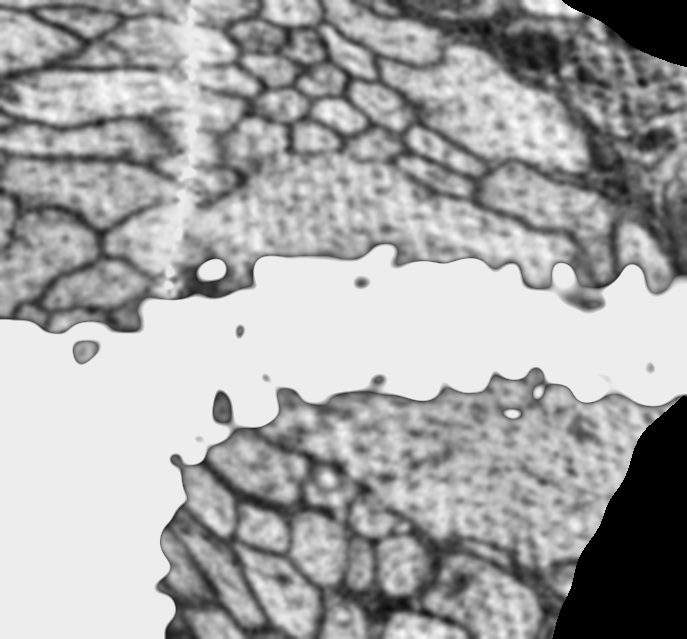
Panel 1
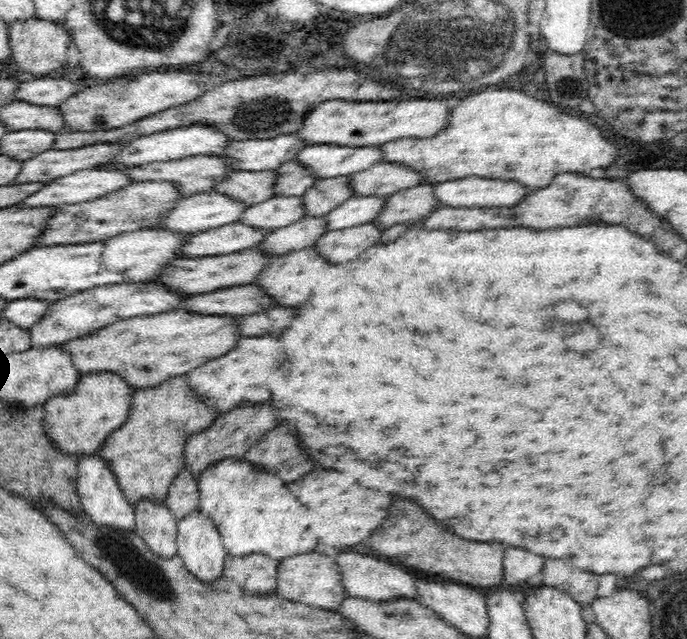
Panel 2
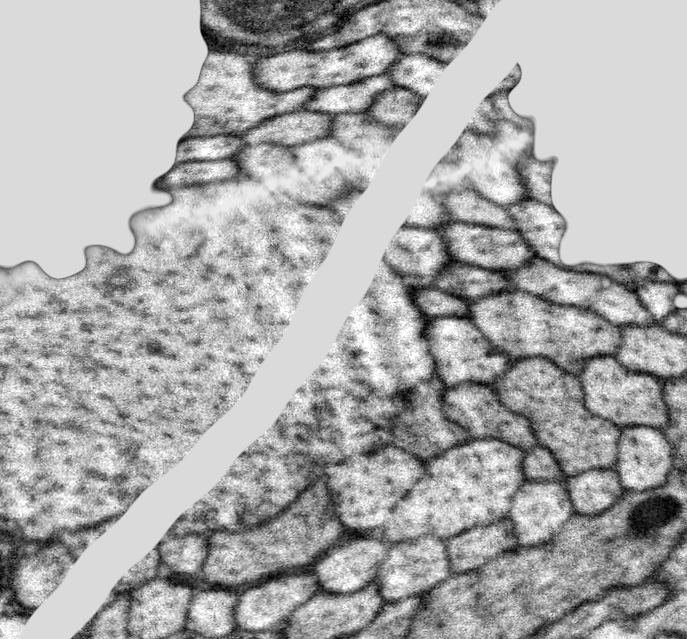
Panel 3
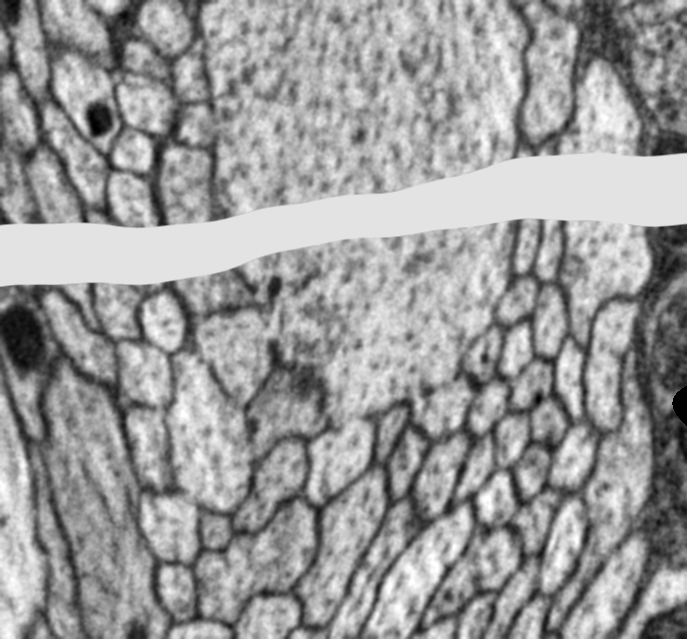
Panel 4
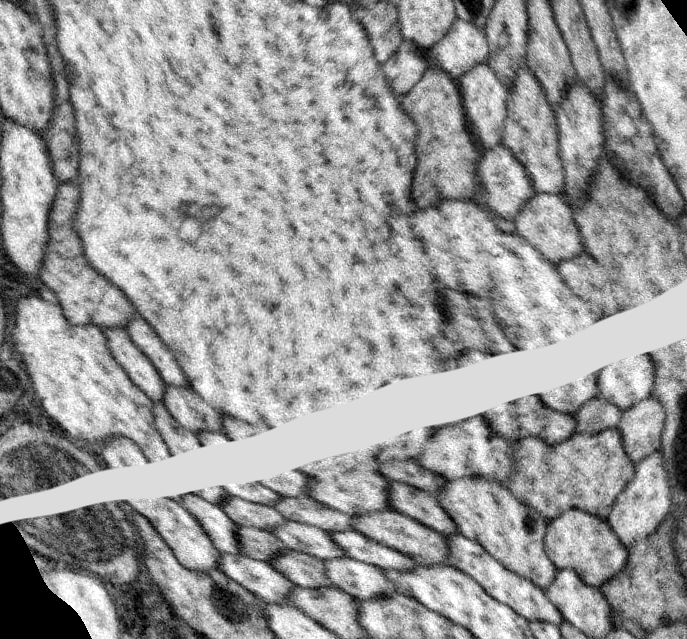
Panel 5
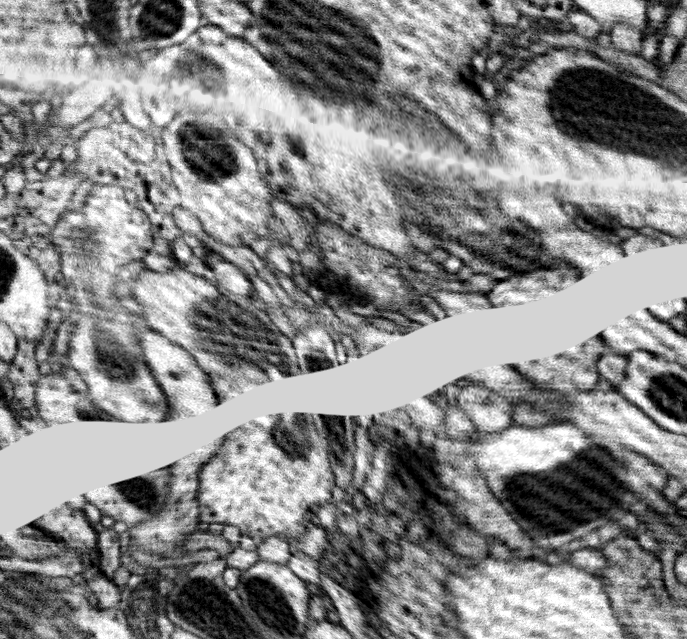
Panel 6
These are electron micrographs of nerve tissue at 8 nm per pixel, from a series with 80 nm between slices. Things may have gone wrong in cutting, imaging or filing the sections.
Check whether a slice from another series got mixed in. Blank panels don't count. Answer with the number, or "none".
6

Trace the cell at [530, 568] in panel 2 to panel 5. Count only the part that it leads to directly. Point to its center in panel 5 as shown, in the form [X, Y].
[406, 71]

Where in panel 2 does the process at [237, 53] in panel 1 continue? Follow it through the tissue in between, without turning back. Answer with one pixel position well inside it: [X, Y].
[206, 210]

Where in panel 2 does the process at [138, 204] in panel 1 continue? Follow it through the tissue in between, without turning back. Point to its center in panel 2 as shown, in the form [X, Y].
[144, 351]

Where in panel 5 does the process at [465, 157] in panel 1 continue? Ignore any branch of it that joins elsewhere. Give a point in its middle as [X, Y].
[139, 369]

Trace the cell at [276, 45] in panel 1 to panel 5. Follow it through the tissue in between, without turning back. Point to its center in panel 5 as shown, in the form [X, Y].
[303, 569]

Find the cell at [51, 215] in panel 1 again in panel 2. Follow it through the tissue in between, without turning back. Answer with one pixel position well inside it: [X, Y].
[146, 459]

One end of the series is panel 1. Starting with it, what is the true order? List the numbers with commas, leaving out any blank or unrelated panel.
1, 4, 3, 5, 2

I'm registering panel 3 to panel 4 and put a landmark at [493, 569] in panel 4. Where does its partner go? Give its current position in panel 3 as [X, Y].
[546, 169]

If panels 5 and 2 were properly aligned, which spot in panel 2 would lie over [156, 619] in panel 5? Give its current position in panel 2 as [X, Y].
[307, 45]

